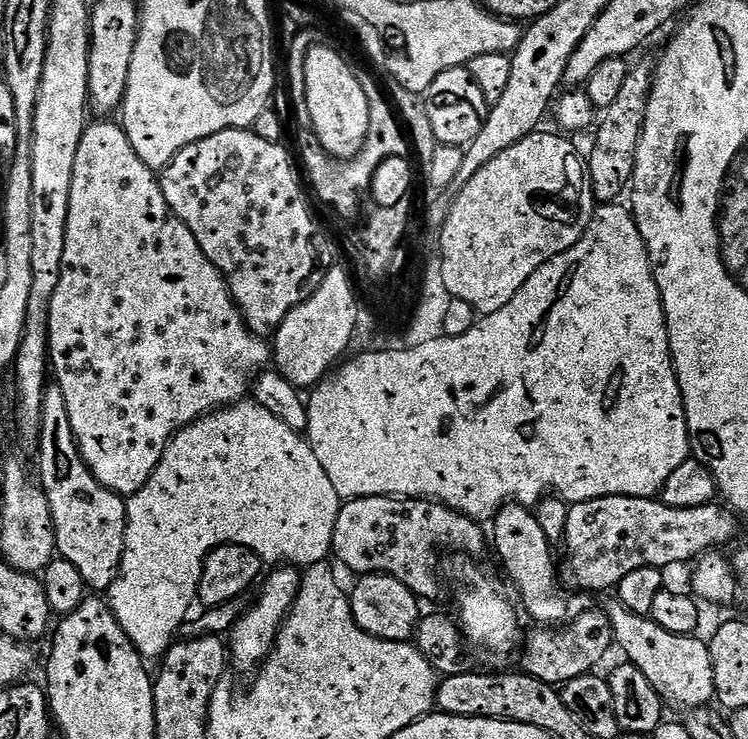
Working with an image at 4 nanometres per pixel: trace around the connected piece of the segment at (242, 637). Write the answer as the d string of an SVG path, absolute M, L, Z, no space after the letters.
M280 566L269 572L272 573L269 576L267 573L259 585L260 597L257 598L256 605L245 611L230 633L230 664L240 672L255 673L268 659L272 647L276 644L276 635L280 632L284 619L288 617L289 610L294 606L300 589L301 573L295 567Z

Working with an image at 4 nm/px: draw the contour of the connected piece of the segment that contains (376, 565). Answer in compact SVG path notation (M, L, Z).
M363 496L340 505L338 522L334 522L332 556L340 559L355 574L377 572L383 576L398 578L421 601L432 600L440 592L440 576L436 573L436 555L444 552L469 552L469 557L486 548L486 532L481 521L472 520L466 514L441 504L439 500L401 498L399 496Z

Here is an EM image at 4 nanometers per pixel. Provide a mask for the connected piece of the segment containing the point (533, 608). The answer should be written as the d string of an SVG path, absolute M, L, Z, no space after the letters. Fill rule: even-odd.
M505 504L504 509L491 521L490 544L496 547L504 568L524 599L523 611L536 626L560 626L569 619L568 600L560 593L556 564L552 561L554 545L546 538L535 511L522 504ZM564 620L564 621L563 621ZM561 623L561 624L560 624Z

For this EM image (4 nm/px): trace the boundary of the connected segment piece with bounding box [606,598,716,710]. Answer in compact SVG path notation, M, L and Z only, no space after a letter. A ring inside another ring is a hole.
M616 598L606 605L606 611L615 647L624 651L623 659L627 663L642 670L646 682L654 686L669 709L707 708L716 700L712 649L705 641L704 644L700 641L699 635L670 634L670 630L662 630L662 626L658 626L651 616L639 616L634 614L634 610L626 610L626 606L622 606Z

